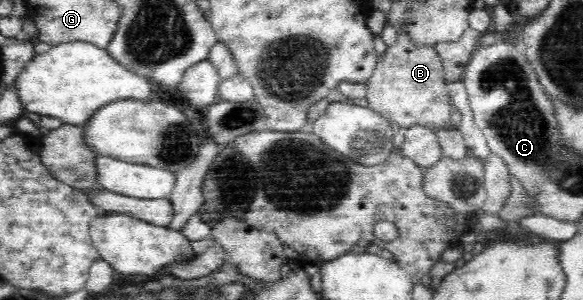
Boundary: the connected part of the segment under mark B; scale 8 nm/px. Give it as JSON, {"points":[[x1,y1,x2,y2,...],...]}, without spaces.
{"points":[[405,30,397,31,395,44,386,48,383,60,377,61,374,75,364,84,367,108,396,123,402,131,414,124,435,131,452,127,452,100,447,92,442,60,434,46,414,44]]}

